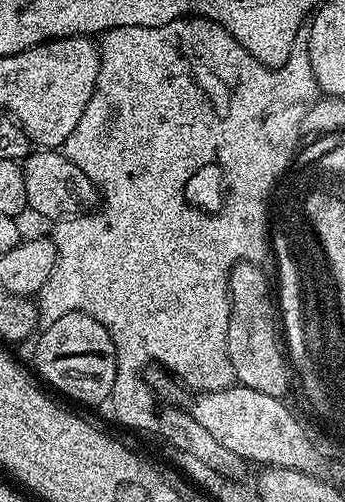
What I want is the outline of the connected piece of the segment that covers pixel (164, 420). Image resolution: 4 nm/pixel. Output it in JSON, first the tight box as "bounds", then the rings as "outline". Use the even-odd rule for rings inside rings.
{"bounds":[36,17,319,482],"outline":[[[182,17],[180,21],[172,21],[163,27],[111,29],[100,38],[99,52],[101,55],[99,79],[95,83],[91,103],[87,103],[87,111],[83,111],[83,119],[79,119],[79,127],[71,131],[71,135],[63,146],[66,159],[75,163],[75,167],[79,167],[79,171],[83,171],[83,175],[87,175],[87,179],[91,179],[91,183],[97,189],[99,208],[75,217],[66,217],[52,226],[51,239],[57,248],[57,262],[51,279],[43,283],[43,287],[36,295],[37,316],[45,325],[50,325],[55,323],[55,319],[68,313],[86,313],[91,315],[91,319],[103,323],[103,327],[107,327],[117,348],[115,387],[108,399],[108,404],[113,405],[114,419],[125,429],[138,429],[141,433],[158,433],[167,444],[173,445],[174,450],[186,452],[193,458],[199,459],[200,462],[207,463],[212,470],[227,479],[244,482],[247,477],[245,476],[246,462],[242,461],[239,455],[227,451],[223,443],[215,443],[215,439],[211,439],[211,435],[207,435],[207,431],[203,431],[203,427],[199,427],[199,423],[195,423],[195,419],[191,419],[191,415],[184,408],[161,407],[165,409],[157,410],[158,398],[147,381],[144,381],[137,372],[147,368],[154,361],[155,364],[162,365],[165,368],[162,370],[172,374],[182,386],[202,393],[230,389],[235,383],[231,359],[227,355],[227,323],[231,319],[229,273],[240,261],[264,262],[265,252],[266,255],[270,252],[271,221],[267,216],[267,202],[275,186],[285,176],[286,170],[294,164],[293,152],[297,149],[297,140],[303,137],[301,124],[309,106],[319,97],[317,80],[314,79],[311,71],[308,36],[298,35],[287,63],[280,65],[277,69],[268,69],[263,63],[259,63],[259,59],[252,57],[222,25],[216,25],[214,21],[206,21],[203,17]],[[208,165],[218,165],[225,173],[227,196],[219,213],[202,213],[185,200],[187,179],[191,179],[195,171]]]}

